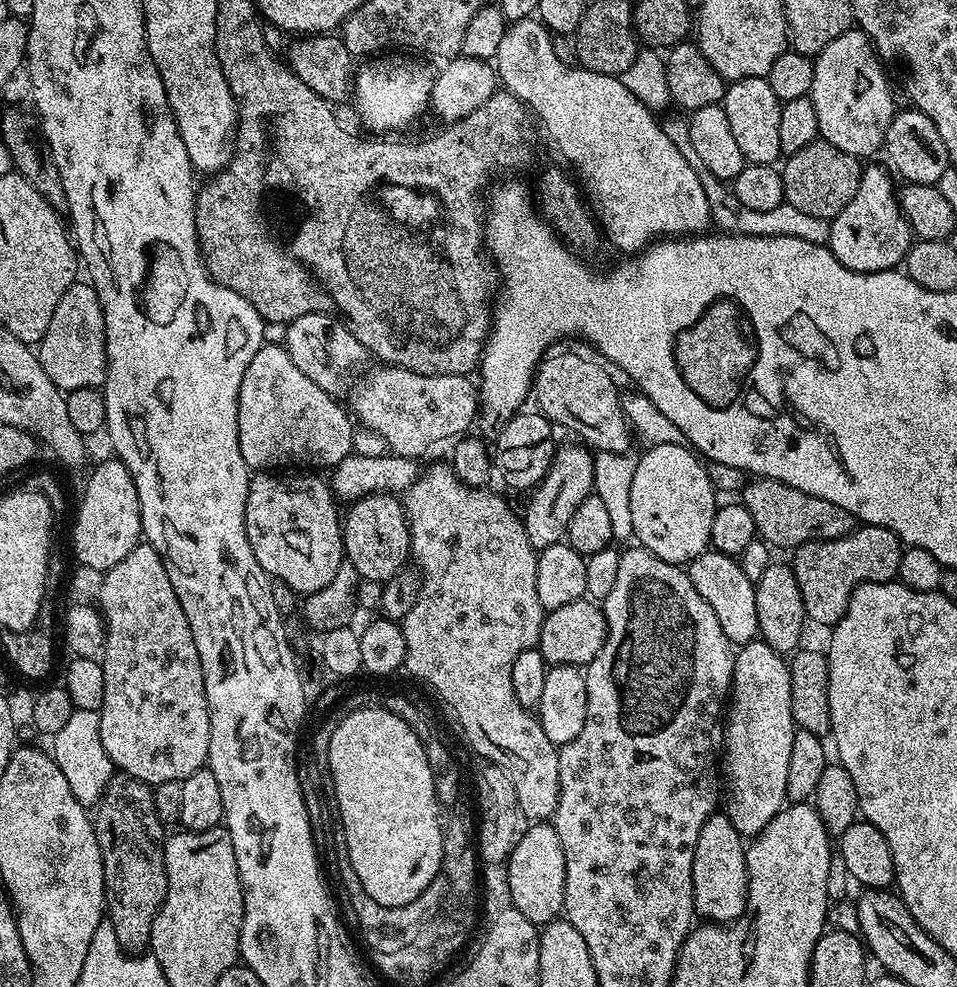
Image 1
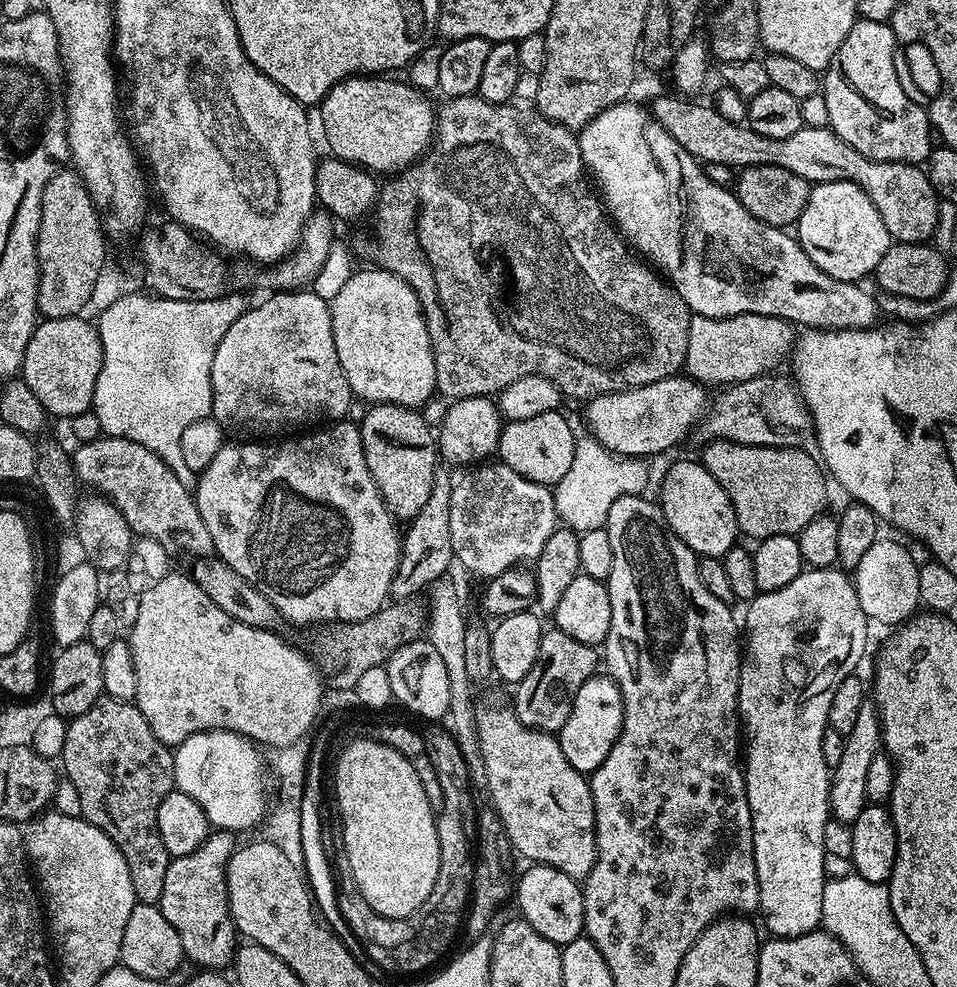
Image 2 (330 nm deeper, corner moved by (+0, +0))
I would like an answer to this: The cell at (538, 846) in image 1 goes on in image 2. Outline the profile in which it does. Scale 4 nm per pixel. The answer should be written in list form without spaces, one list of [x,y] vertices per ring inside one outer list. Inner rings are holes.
[[[545,864],[527,865],[528,869],[520,876],[520,881],[514,884],[514,904],[520,907],[519,915],[542,938],[563,946],[574,942],[584,931],[584,893],[581,885],[571,880],[562,870],[554,870],[554,866]]]

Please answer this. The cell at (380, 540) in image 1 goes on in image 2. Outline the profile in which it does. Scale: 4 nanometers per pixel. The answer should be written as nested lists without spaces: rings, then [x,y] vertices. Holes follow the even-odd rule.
[[[374,404],[369,407],[365,420],[358,424],[362,438],[362,450],[366,454],[366,466],[370,466],[370,474],[397,521],[413,520],[426,506],[426,498],[430,498],[430,490],[438,475],[438,440],[434,428],[424,421],[424,417],[415,408],[407,408],[401,404]]]

